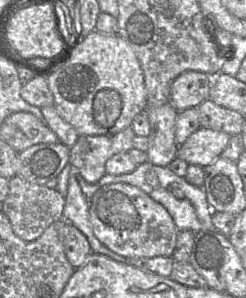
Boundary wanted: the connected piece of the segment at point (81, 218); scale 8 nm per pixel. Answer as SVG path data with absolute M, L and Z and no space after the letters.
M71 168L67 195L65 196L63 219L71 223L86 236L92 252L106 255L117 262L128 264L126 257L117 255L117 253L107 249L93 234L92 225L89 219L88 200L84 196L75 175L72 175Z

